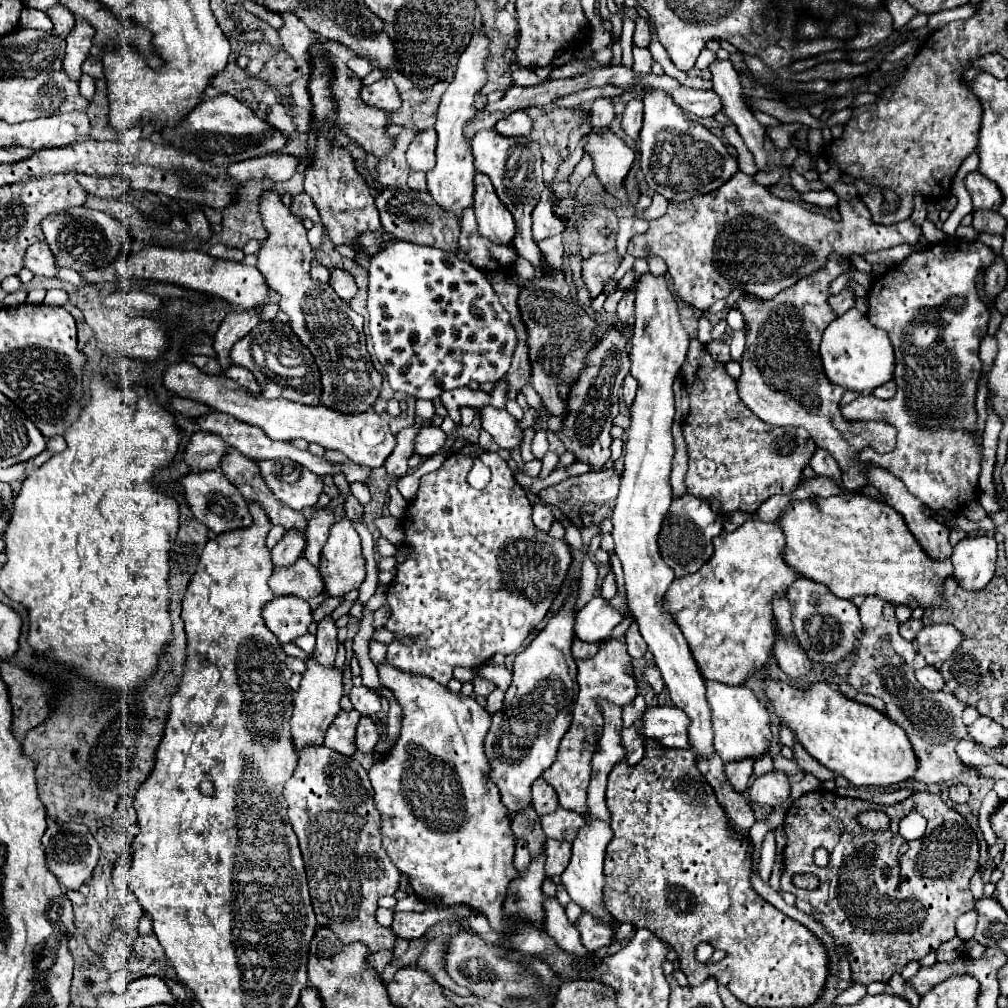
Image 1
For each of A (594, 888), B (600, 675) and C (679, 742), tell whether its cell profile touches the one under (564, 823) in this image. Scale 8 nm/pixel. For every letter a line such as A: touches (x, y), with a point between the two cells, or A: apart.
A: touches (579, 830)
B: touches (571, 809)
C: apart

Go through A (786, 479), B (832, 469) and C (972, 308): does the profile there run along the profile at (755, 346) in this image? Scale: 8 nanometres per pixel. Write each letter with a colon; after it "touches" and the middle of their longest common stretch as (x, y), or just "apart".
A: touches (768, 422)
B: touches (832, 457)
C: touches (852, 462)

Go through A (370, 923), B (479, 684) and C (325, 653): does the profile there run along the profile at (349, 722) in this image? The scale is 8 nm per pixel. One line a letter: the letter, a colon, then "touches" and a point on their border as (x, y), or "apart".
A: touches (336, 750)
B: apart
C: apart

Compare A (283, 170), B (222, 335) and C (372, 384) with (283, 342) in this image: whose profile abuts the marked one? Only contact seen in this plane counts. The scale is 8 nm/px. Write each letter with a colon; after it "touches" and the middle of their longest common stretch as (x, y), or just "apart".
A: apart
B: touches (241, 339)
C: touches (313, 358)

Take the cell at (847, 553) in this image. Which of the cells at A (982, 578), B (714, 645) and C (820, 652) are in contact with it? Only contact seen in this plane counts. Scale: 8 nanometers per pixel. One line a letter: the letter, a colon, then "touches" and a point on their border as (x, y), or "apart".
A: touches (953, 567)
B: touches (785, 549)
C: touches (827, 587)

